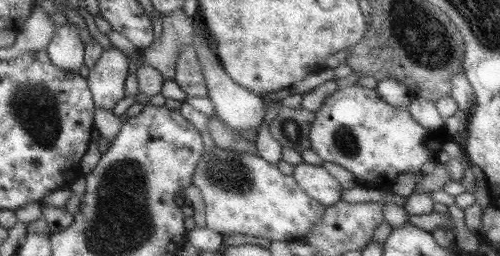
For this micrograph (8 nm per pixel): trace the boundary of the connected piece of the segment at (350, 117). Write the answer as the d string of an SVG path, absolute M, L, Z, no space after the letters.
M353 85L339 88L325 99L323 106L316 112L309 139L312 150L325 162L341 165L351 171L355 179L369 181L377 189L386 190L393 186L401 173L417 173L428 159L436 158L442 144L431 141L430 132L413 119L408 109L395 108L379 98L376 89Z

